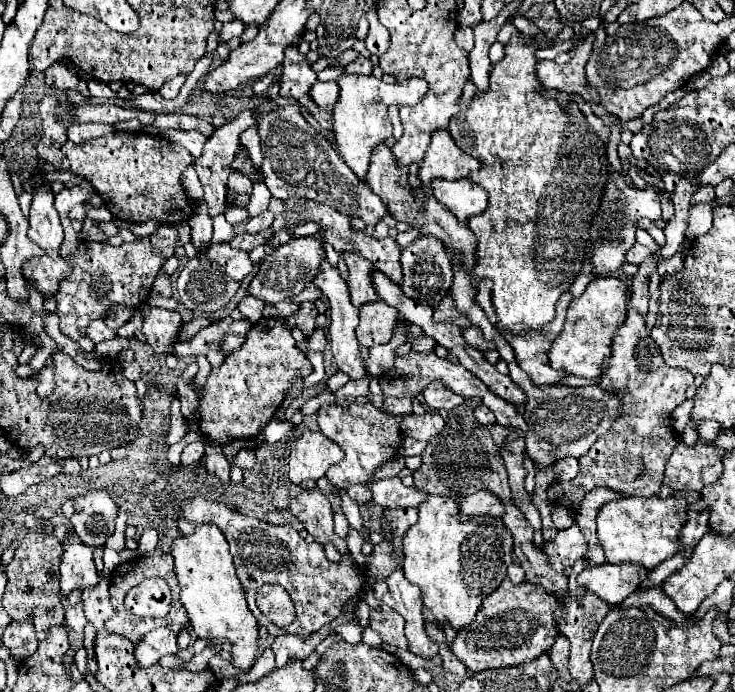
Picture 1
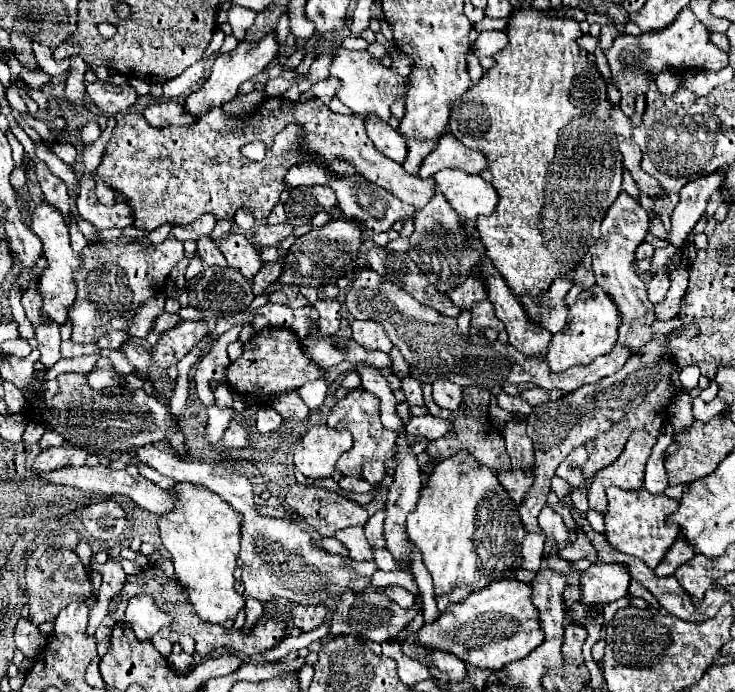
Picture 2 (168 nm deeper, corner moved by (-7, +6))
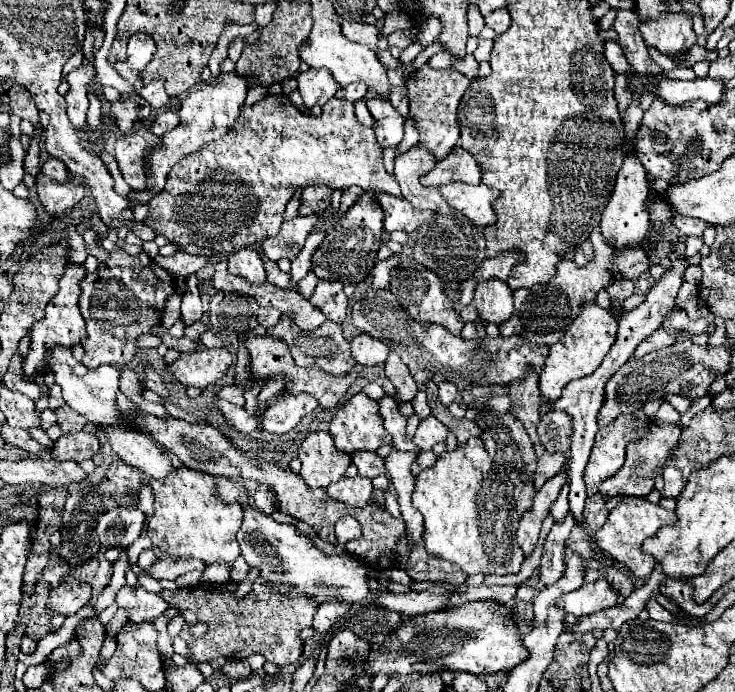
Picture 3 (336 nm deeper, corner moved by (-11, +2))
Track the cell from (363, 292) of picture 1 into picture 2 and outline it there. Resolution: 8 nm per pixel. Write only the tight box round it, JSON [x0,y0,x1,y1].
[346,268,632,392]

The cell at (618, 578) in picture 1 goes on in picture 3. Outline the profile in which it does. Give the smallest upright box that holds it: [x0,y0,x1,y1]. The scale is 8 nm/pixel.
[558,580,618,616]

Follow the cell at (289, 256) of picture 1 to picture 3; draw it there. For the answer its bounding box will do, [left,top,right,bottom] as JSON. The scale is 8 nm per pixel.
[312,190,382,286]

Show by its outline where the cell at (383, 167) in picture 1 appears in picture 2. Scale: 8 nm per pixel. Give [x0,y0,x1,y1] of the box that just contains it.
[364,116,408,162]

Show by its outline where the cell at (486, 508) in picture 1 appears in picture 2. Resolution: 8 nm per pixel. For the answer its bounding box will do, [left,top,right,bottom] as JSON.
[498,470,534,504]

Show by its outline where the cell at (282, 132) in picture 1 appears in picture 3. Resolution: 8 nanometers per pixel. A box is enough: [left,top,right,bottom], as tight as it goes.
[376,194,432,232]

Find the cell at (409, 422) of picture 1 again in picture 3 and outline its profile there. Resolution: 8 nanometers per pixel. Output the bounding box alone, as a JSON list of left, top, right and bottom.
[412,416,448,450]

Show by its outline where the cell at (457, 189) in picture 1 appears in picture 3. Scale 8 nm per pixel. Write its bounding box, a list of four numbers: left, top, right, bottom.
[440,182,498,228]

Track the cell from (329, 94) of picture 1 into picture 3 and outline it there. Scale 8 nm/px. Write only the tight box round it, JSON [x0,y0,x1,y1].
[298,70,340,106]

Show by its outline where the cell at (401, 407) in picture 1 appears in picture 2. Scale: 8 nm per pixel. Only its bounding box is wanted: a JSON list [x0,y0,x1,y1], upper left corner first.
[402,378,424,406]

